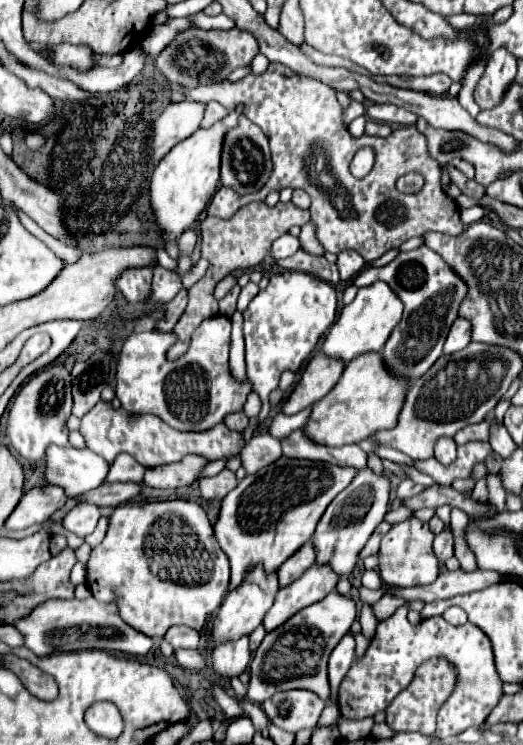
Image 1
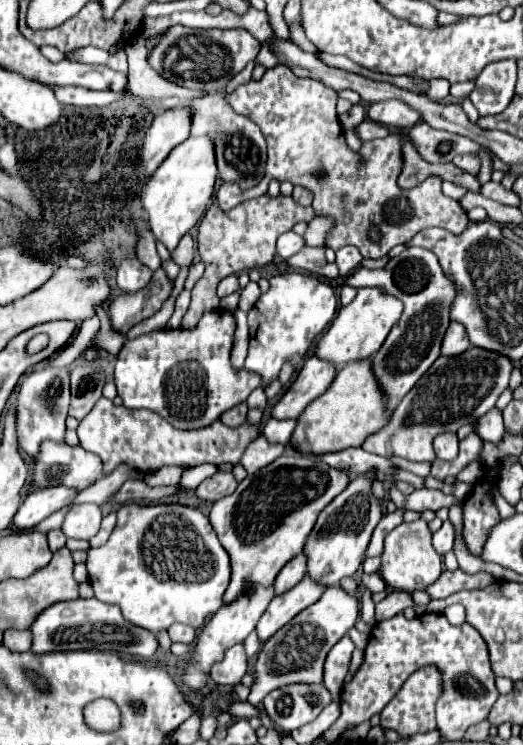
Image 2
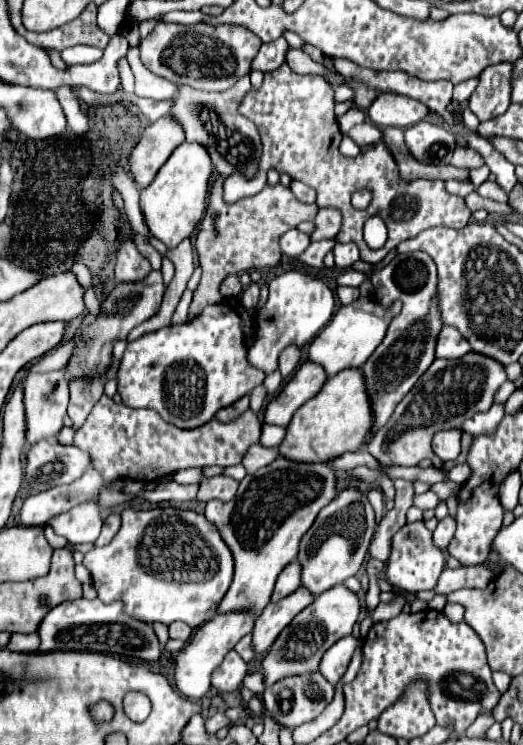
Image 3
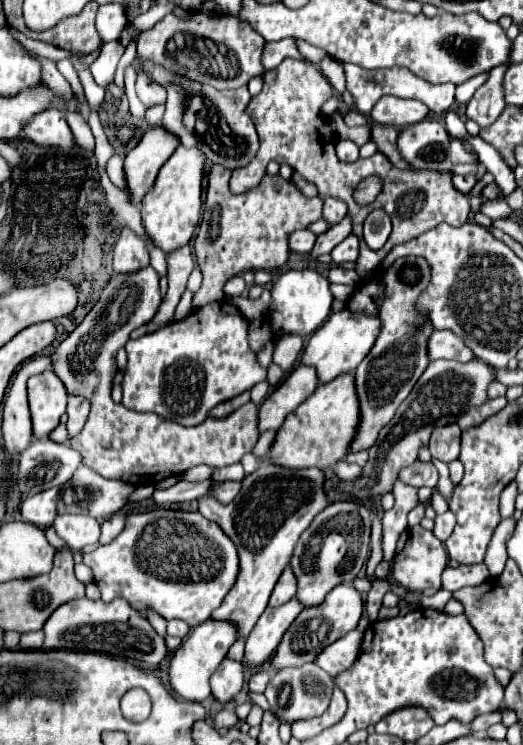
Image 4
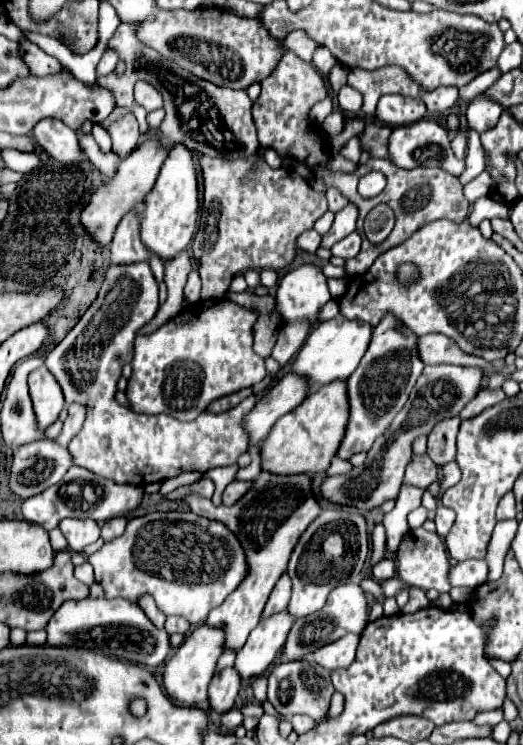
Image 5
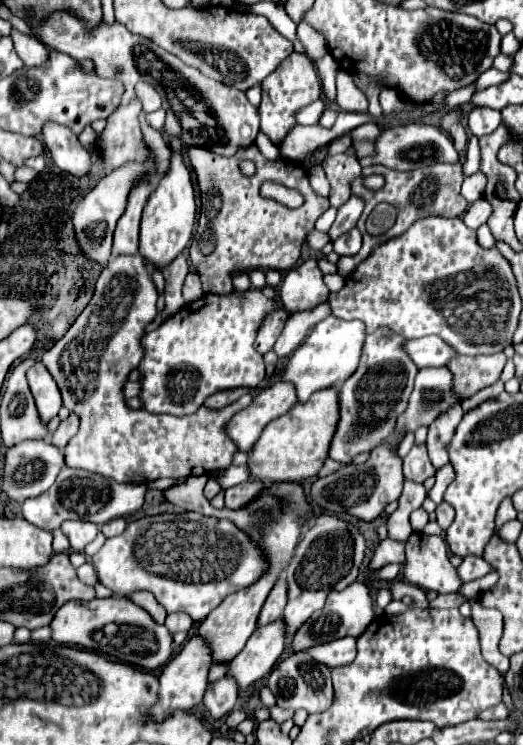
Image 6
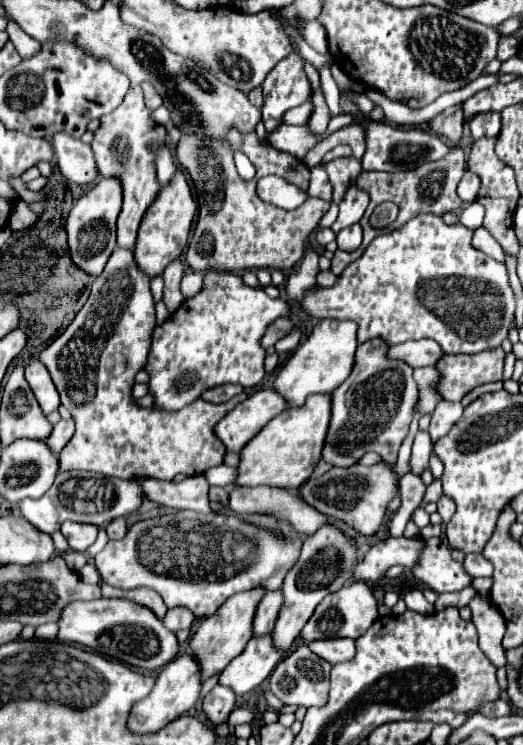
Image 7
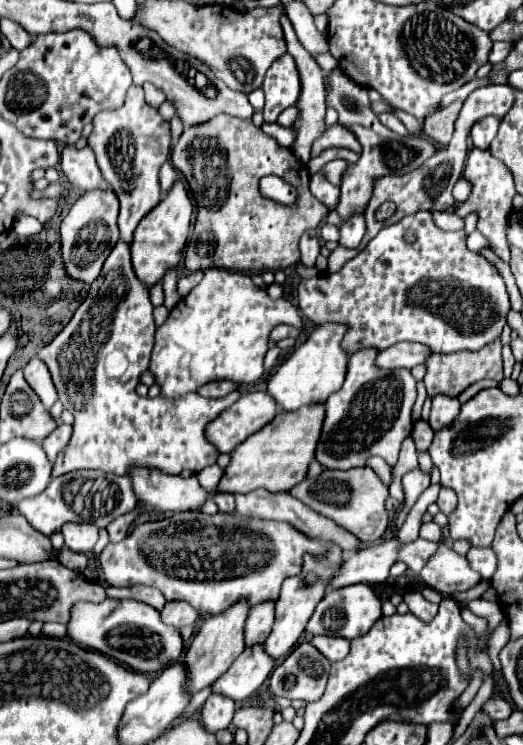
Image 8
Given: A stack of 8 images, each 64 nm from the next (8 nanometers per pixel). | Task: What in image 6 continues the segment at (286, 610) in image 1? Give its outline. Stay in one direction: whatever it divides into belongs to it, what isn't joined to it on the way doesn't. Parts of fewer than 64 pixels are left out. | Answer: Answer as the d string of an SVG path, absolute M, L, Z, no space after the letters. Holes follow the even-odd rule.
M282 618L266 626L258 626L248 638L244 650L234 660L230 660L230 668L226 674L236 678L240 688L248 688L272 670L272 666L282 656L286 644L288 630Z

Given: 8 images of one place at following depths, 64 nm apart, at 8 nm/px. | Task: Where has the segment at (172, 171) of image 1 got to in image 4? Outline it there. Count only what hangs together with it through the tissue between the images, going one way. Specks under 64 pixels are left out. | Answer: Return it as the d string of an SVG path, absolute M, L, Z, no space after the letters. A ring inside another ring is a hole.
M180 144L176 152L160 168L152 190L142 198L144 228L154 238L156 246L162 248L164 252L172 252L178 246L186 244L200 222L204 170L206 170L206 156L196 146L186 148L184 144Z

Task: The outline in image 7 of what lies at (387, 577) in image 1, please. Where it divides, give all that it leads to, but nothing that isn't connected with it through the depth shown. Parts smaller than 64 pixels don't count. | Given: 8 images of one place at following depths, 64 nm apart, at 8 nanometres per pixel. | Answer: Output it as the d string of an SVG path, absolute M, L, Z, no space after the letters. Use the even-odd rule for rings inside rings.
M424 538L418 562L412 566L412 576L424 586L440 592L456 592L470 586L468 574L460 562L454 562L444 538Z

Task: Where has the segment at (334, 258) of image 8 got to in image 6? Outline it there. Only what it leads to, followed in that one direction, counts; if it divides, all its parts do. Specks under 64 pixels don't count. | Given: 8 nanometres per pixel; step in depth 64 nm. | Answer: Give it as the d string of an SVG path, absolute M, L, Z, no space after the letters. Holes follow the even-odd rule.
M374 164L374 166L368 166L362 170L362 174L382 174L386 178L386 184L382 190L378 192L368 192L364 186L362 186L362 178L356 178L352 180L352 194L362 198L364 200L364 212L360 216L360 222L358 222L358 230L362 232L364 236L364 244L360 248L358 254L354 256L342 256L340 262L338 262L338 274L340 276L350 276L350 272L354 272L358 268L360 262L364 262L374 248L378 248L380 244L388 242L390 238L396 238L400 234L404 234L416 220L422 220L422 218L430 218L430 216L442 216L442 218L460 218L466 210L468 210L468 202L464 200L464 196L460 194L460 186L462 186L462 164L436 164L436 166L430 166L430 168L418 168L418 170L410 170L410 172L398 172L398 170L392 170L392 168L386 168L382 164ZM380 202L390 202L398 208L398 220L396 220L396 226L390 234L386 234L386 238L380 238L380 240L374 240L370 238L366 232L364 232L364 220L368 218L368 214L374 210L374 204L380 204Z

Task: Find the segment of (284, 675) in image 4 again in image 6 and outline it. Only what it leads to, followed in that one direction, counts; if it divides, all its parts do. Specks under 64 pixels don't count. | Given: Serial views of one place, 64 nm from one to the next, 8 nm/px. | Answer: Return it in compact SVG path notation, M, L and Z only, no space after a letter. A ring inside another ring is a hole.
M308 652L292 654L286 660L278 662L276 668L268 676L268 688L276 698L278 708L290 710L306 710L308 714L324 712L334 702L334 688L330 680L330 670L324 664L318 664L308 656Z

